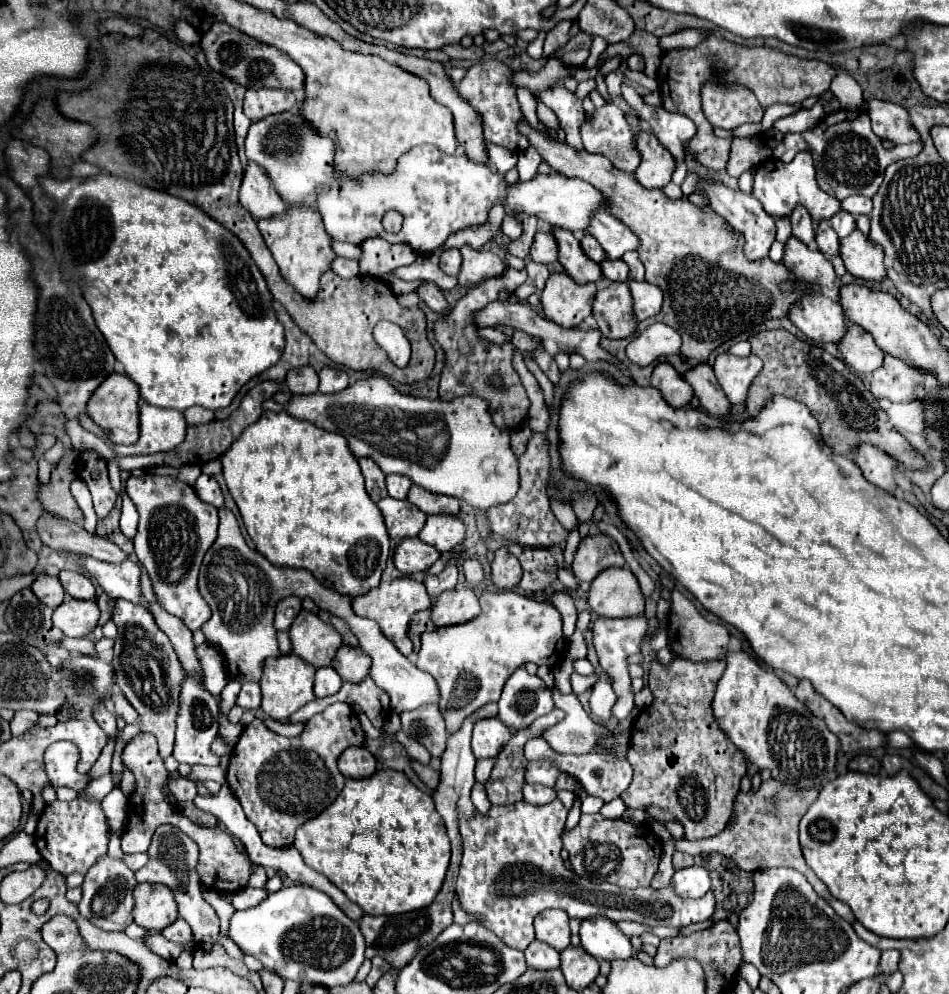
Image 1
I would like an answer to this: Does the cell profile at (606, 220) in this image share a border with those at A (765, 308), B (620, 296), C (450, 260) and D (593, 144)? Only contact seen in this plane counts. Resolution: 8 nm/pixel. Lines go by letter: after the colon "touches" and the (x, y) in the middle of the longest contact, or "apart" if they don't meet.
A: touches (628, 227)
B: apart
C: apart
D: apart

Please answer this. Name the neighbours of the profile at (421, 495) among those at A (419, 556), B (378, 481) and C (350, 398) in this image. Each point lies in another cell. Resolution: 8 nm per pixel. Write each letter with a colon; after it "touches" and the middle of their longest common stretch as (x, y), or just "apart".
A: apart
B: apart
C: touches (436, 493)

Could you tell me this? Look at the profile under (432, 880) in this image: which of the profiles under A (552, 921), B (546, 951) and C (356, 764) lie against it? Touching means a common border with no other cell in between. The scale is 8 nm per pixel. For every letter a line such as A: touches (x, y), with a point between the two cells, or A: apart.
A: apart
B: apart
C: touches (363, 777)

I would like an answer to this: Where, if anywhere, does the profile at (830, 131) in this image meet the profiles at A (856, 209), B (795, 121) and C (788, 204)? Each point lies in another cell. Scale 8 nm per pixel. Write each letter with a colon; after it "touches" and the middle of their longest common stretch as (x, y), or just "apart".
A: touches (856, 194)
B: touches (807, 129)
C: touches (814, 169)

